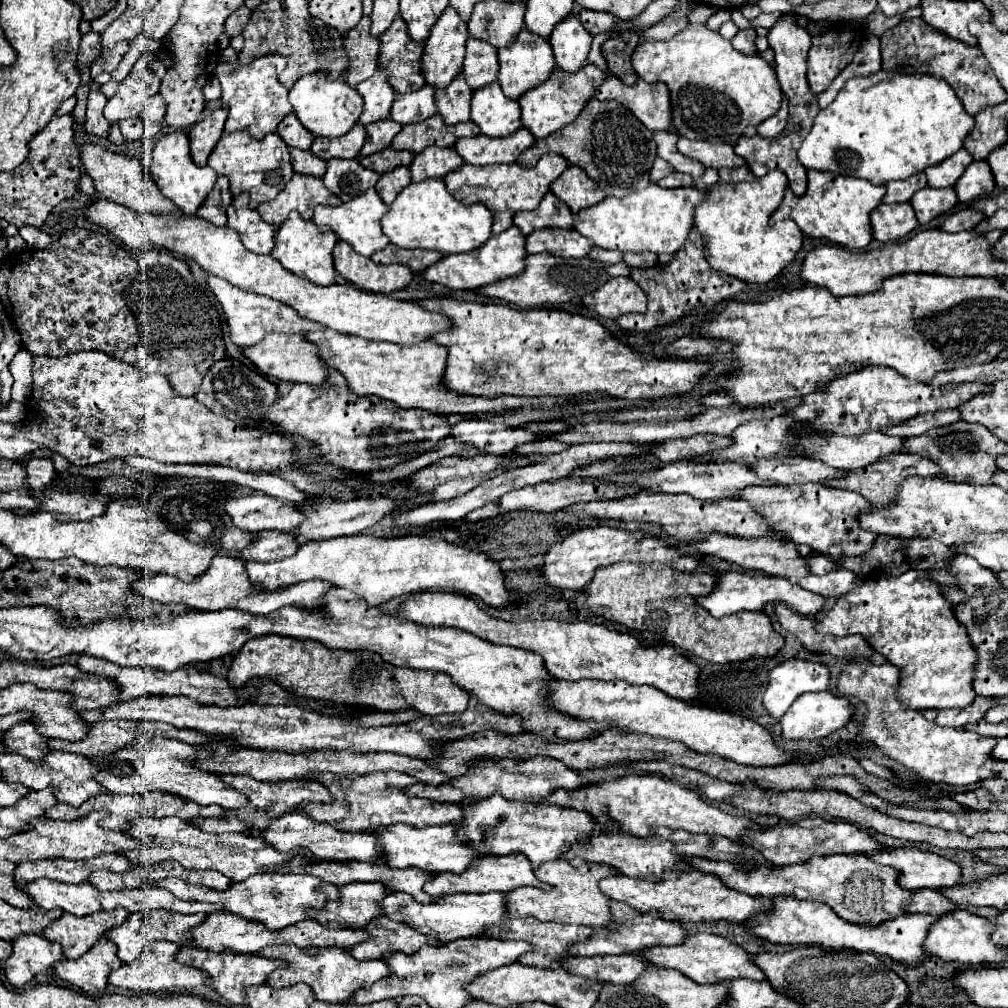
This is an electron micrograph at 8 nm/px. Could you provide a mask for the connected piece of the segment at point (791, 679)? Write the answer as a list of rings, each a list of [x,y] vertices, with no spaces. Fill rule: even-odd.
[[[787,659],[769,671],[763,707],[771,717],[779,719],[799,695],[809,691],[825,691],[827,685],[829,669],[823,663]]]

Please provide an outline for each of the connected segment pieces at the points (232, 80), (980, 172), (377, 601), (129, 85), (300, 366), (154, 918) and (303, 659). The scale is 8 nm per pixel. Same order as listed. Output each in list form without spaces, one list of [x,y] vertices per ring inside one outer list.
[[[269,53],[255,57],[251,63],[219,63],[215,77],[221,83],[221,101],[229,107],[229,117],[225,121],[225,131],[249,129],[255,139],[263,139],[267,133],[273,133],[281,119],[293,111],[287,95],[289,89],[279,81],[281,71],[287,67],[287,57],[279,53]]]
[[[973,161],[955,183],[955,191],[961,203],[971,203],[977,197],[991,195],[993,187],[995,179],[987,161]]]
[[[353,535],[301,543],[297,553],[275,563],[245,561],[245,569],[255,587],[275,591],[301,581],[319,579],[335,587],[351,589],[371,607],[381,605],[393,597],[421,593],[421,591],[451,591],[467,597],[477,597],[491,607],[503,607],[511,595],[503,585],[501,567],[487,555],[449,545],[443,539],[405,535],[405,537],[373,537]]]
[[[153,71],[129,73],[121,83],[115,97],[111,97],[105,105],[107,121],[121,121],[129,117],[137,117],[147,105],[149,97],[159,91],[159,77]]]
[[[269,333],[263,341],[259,341],[253,347],[241,349],[247,359],[251,359],[257,369],[269,377],[275,377],[279,381],[293,381],[293,383],[313,383],[321,385],[327,377],[327,365],[319,361],[317,347],[307,341],[303,335],[293,333]]]
[[[151,911],[151,913],[133,913],[123,925],[109,929],[107,931],[107,939],[111,939],[117,945],[117,955],[123,963],[131,963],[139,957],[139,953],[145,949],[147,943],[151,941],[175,941],[177,945],[189,945],[189,931],[195,925],[201,925],[207,919],[207,915],[203,913],[195,913],[195,915],[181,915],[181,913],[173,913],[173,911]]]
[[[263,635],[249,639],[233,657],[227,681],[233,689],[245,687],[253,679],[271,679],[285,691],[343,703],[349,707],[377,709],[377,711],[403,711],[413,709],[419,715],[463,713],[469,703],[469,693],[455,685],[451,677],[435,671],[413,671],[395,667],[383,661],[377,653],[367,651],[331,651],[319,641],[299,641],[281,635]]]

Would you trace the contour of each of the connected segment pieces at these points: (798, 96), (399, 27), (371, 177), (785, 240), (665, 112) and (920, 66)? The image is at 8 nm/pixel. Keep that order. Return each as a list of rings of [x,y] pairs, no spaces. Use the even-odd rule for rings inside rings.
[[[783,13],[775,25],[767,33],[769,47],[775,53],[775,73],[781,85],[781,91],[789,97],[789,113],[795,125],[799,127],[811,127],[815,115],[819,113],[817,99],[809,91],[807,79],[805,79],[805,69],[807,69],[807,51],[811,47],[811,35],[807,33],[805,27],[797,25],[797,15],[795,13]]]
[[[395,17],[391,27],[379,37],[379,65],[389,69],[389,83],[397,93],[411,93],[425,85],[421,73],[421,53],[423,43],[415,43],[409,33],[403,17]]]
[[[335,159],[327,161],[327,173],[323,175],[325,187],[335,193],[341,201],[351,201],[379,179],[379,173],[359,165],[357,159]]]
[[[769,171],[751,183],[717,183],[707,191],[707,197],[695,207],[695,227],[705,241],[705,257],[713,269],[747,283],[767,283],[795,259],[803,241],[795,221],[769,225],[771,213],[781,205],[785,187],[785,173]]]
[[[607,77],[605,83],[595,91],[595,97],[599,101],[615,99],[623,103],[651,131],[675,131],[671,125],[669,89],[663,83],[651,85],[639,79],[635,85],[625,85],[623,81],[619,81],[619,77]]]
[[[921,17],[911,21],[901,21],[897,27],[881,35],[881,59],[885,71],[907,73],[907,75],[927,73],[947,81],[969,115],[977,115],[981,109],[1003,103],[1007,99],[1005,89],[999,85],[993,69],[985,61],[983,53],[977,51],[977,47],[965,45],[957,39],[951,39],[931,29],[929,25],[925,25],[925,21],[921,21]]]

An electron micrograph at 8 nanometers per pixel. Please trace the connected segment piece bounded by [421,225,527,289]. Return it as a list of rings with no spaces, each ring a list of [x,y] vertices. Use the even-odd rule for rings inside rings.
[[[511,225],[507,231],[493,235],[487,243],[483,243],[479,249],[473,249],[471,253],[445,255],[441,261],[431,265],[431,269],[425,269],[421,273],[421,277],[427,281],[441,283],[449,289],[477,289],[481,285],[493,283],[497,279],[519,275],[523,271],[523,259],[525,259],[523,255],[527,255],[525,253],[525,235],[515,225]]]

